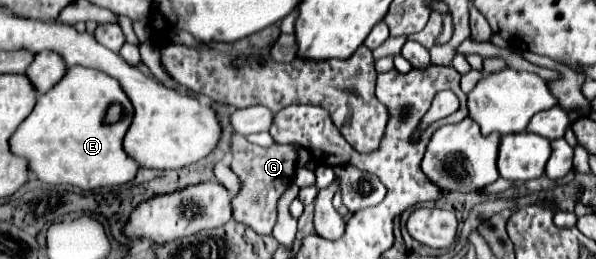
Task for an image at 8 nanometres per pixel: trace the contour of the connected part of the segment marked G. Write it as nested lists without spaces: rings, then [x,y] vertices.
[[[232,133],[232,171],[240,179],[240,191],[232,197],[232,211],[234,221],[248,225],[252,231],[260,235],[272,235],[278,217],[278,199],[286,193],[290,183],[294,181],[296,161],[298,161],[298,147],[294,145],[272,145],[272,147],[258,147],[246,141],[240,133]]]

